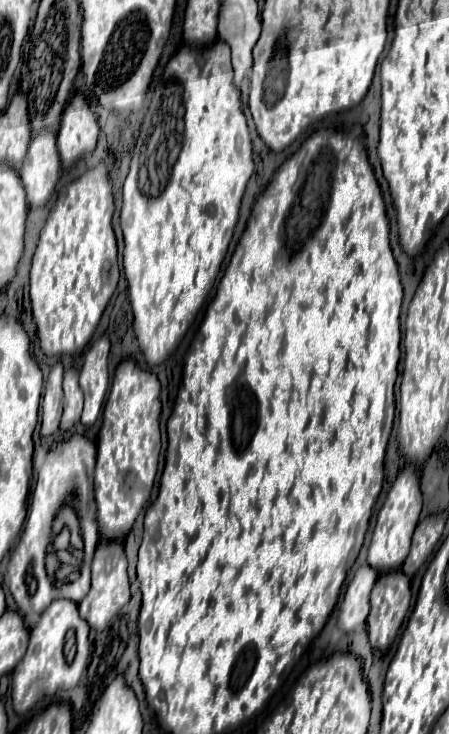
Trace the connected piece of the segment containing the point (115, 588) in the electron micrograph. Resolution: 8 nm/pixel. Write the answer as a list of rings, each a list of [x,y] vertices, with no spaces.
[[[101,542],[97,546],[95,558],[93,558],[93,572],[91,572],[91,590],[79,602],[79,614],[83,620],[89,622],[93,630],[102,631],[111,624],[112,620],[119,614],[119,610],[131,600],[129,590],[129,576],[127,576],[127,558],[123,552],[123,542]]]

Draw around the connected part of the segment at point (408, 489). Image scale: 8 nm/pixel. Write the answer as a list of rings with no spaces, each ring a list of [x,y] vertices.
[[[407,466],[401,470],[397,480],[393,482],[383,508],[377,514],[377,524],[373,530],[371,544],[369,544],[369,566],[371,568],[375,568],[381,574],[387,574],[387,572],[399,570],[403,566],[403,562],[409,554],[411,536],[419,522],[421,506],[423,506],[423,498],[421,498],[421,490],[419,490],[417,470],[415,470],[415,466]]]

